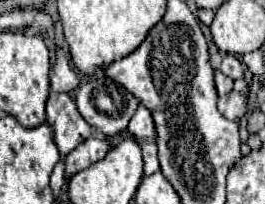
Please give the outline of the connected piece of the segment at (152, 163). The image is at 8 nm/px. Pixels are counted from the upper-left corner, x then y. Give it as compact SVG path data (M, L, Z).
M140 142L140 146L142 146L142 154L144 154L144 174L150 176L156 170L160 170L158 148L156 148L156 144L144 144L144 142Z

